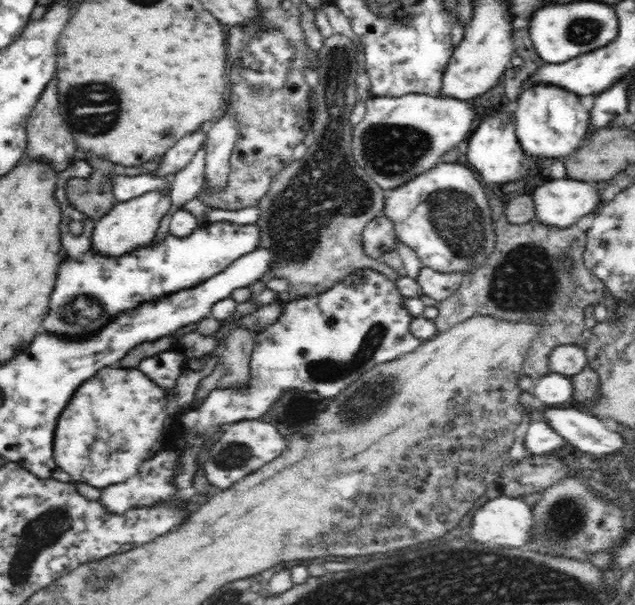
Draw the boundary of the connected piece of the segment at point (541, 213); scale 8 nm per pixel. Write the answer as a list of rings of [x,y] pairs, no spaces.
[[[545,179],[533,188],[532,201],[536,207],[536,219],[546,225],[567,227],[580,222],[586,214],[590,214],[600,206],[600,192],[596,184],[580,179]]]

